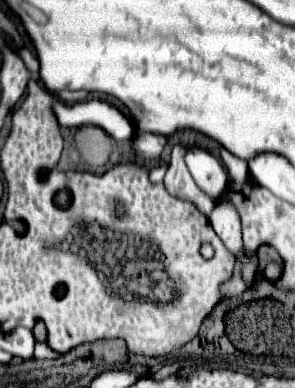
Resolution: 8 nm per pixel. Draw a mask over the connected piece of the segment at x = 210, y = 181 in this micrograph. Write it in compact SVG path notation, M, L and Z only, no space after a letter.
M190 148L186 154L186 166L200 190L208 192L212 198L218 198L222 194L224 166L216 156L208 154L202 148Z

